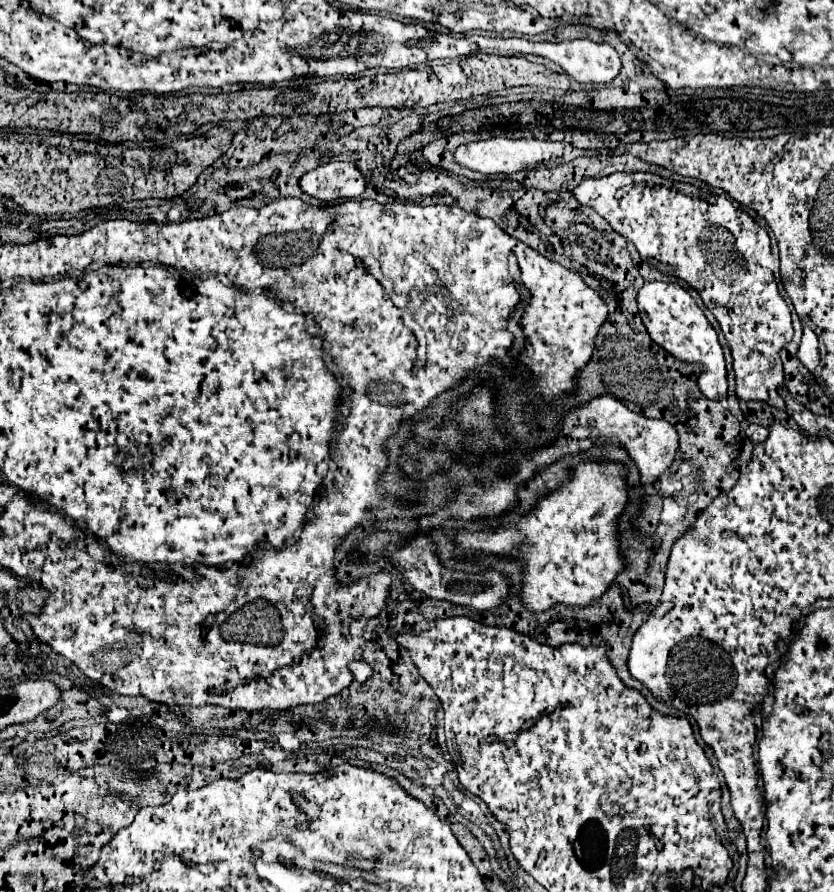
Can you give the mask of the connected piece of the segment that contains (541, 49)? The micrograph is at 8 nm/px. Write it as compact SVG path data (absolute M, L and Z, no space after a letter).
M512 37L506 41L506 53L540 55L544 59L550 59L550 61L558 63L578 83L610 83L620 73L620 67L622 67L620 57L614 47L610 47L608 43L594 43L588 39L548 43L548 41L530 41L524 37Z

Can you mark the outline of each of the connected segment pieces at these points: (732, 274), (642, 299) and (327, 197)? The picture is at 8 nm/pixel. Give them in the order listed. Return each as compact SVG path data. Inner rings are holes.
M612 173L600 179L586 179L574 189L574 197L602 215L610 227L630 239L644 263L662 273L670 273L692 285L704 305L714 313L726 335L734 357L736 395L740 399L762 399L776 407L776 355L792 339L792 321L786 301L780 297L772 273L772 251L768 233L724 195L714 195L690 183L676 183L650 173Z
M644 283L638 291L638 309L644 327L648 329L650 337L664 347L670 355L686 363L700 363L702 373L698 377L698 387L708 399L724 399L728 385L726 385L726 365L722 345L718 343L716 329L708 323L702 309L690 297L686 289L674 283Z
M326 163L306 173L298 181L300 189L318 201L334 201L338 197L354 199L366 189L366 181L354 163Z

